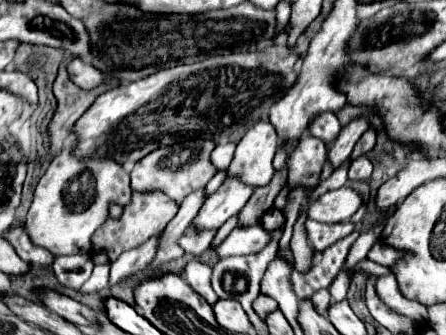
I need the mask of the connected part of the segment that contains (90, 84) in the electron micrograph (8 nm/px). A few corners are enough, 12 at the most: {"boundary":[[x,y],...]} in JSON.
{"boundary":[[81,58],[69,62],[69,78],[83,90],[103,84],[103,74]]}

